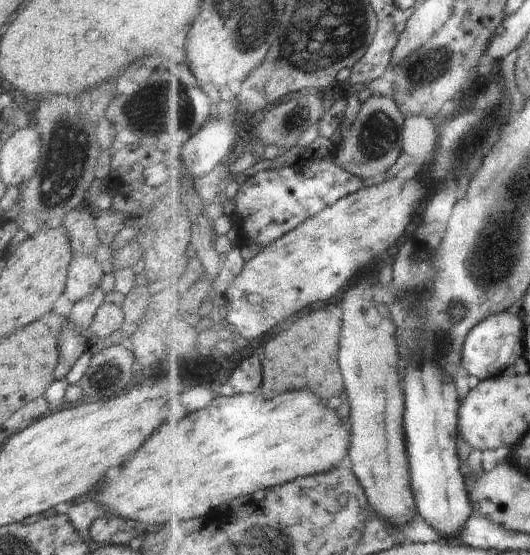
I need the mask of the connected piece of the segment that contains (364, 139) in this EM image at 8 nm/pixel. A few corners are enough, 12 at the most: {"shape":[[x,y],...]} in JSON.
{"shape":[[394,98],[364,104],[338,164],[380,179],[404,152]]}

